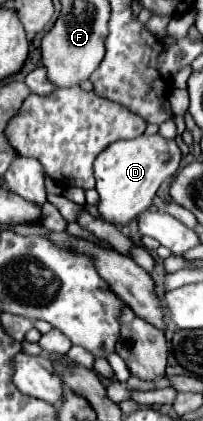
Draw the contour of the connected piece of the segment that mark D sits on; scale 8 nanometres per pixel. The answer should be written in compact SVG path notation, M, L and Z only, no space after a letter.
M143 134L141 138L121 140L113 146L107 146L95 160L95 178L99 192L97 210L101 218L115 226L127 226L129 222L137 220L141 212L151 208L163 180L171 178L177 172L179 160L181 150L177 148L175 140L165 140L159 134Z

